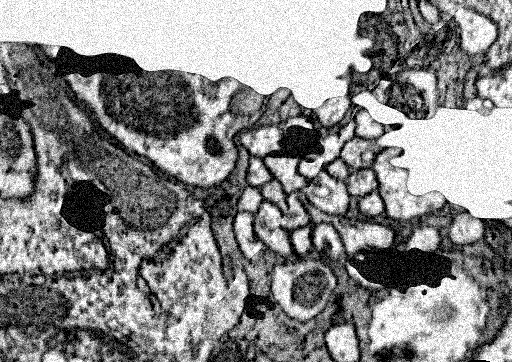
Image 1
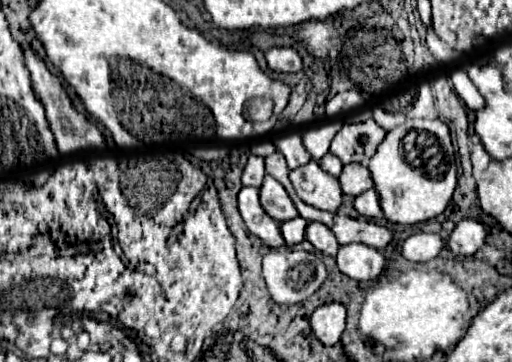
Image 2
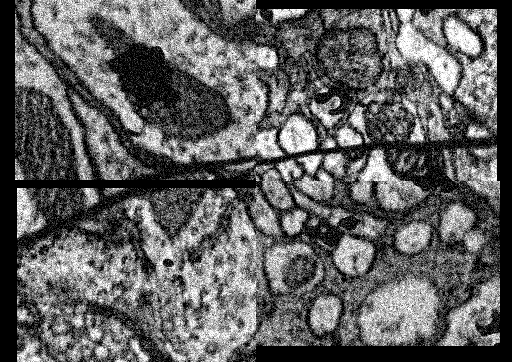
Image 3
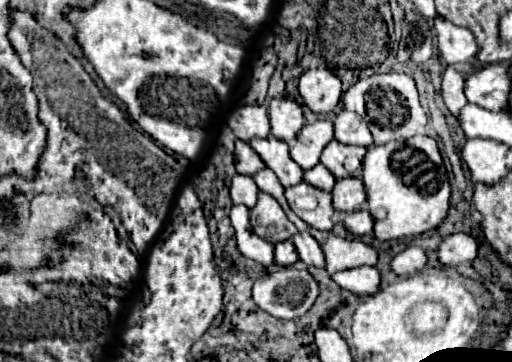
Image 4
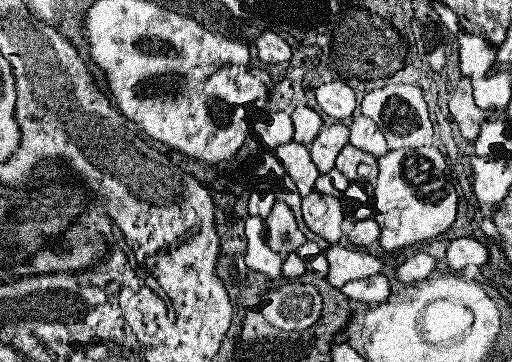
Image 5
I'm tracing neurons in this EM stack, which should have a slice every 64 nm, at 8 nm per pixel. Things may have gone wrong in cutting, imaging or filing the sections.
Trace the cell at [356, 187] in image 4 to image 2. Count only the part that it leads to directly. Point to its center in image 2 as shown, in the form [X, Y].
[357, 179]

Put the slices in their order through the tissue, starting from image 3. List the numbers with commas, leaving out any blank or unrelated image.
3, 2, 1, 4, 5

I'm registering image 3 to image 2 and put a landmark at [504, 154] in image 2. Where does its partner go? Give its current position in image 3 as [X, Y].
[484, 158]

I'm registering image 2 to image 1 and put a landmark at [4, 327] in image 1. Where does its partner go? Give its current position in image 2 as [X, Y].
[14, 319]

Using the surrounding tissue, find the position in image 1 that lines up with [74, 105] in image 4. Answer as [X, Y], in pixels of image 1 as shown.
[49, 106]

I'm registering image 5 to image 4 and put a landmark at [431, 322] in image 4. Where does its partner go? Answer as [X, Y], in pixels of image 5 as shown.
[449, 325]

